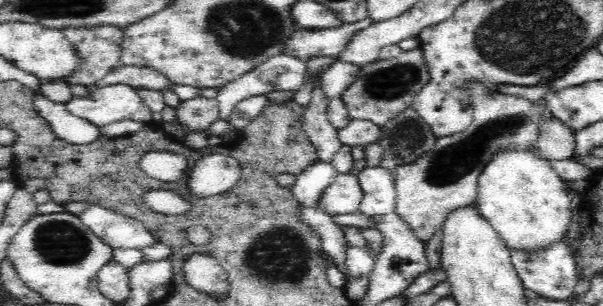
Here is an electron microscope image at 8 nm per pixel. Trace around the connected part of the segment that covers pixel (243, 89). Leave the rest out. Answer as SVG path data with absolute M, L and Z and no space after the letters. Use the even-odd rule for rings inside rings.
M282 54L274 56L256 69L250 70L247 74L217 89L218 96L215 100L220 106L220 119L225 121L232 120L234 108L244 100L255 97L266 97L270 92L297 91L306 84L306 81L308 81L308 79L306 75L306 65L304 65L304 63L296 59L290 59L290 57L284 57Z

